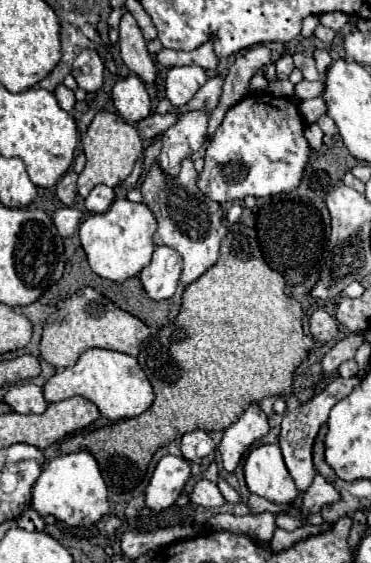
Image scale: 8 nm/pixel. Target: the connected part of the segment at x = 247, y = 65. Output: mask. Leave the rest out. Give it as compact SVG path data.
M263 44L253 46L251 50L247 50L243 56L239 56L233 62L233 66L229 68L229 74L225 76L219 104L209 114L209 128L207 128L209 136L215 134L215 130L221 124L225 112L249 94L251 78L257 74L257 70L261 70L269 62L271 62L271 50Z

